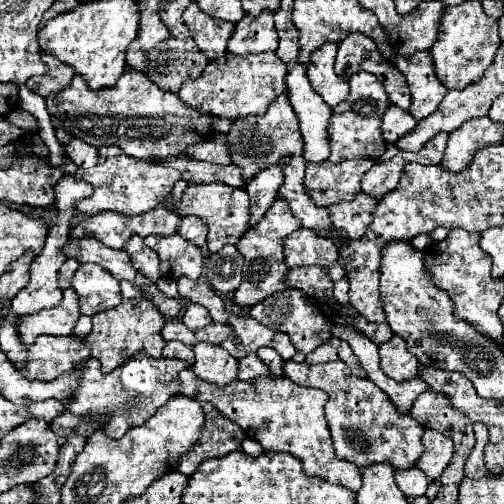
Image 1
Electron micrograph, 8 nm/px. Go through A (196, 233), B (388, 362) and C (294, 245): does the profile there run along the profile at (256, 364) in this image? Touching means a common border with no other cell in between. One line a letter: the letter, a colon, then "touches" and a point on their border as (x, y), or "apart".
A: apart
B: apart
C: apart

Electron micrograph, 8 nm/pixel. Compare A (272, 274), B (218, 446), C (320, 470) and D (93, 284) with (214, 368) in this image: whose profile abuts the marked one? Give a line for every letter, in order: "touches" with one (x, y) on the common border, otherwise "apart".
A: apart
B: apart
C: touches (207, 383)
D: apart

